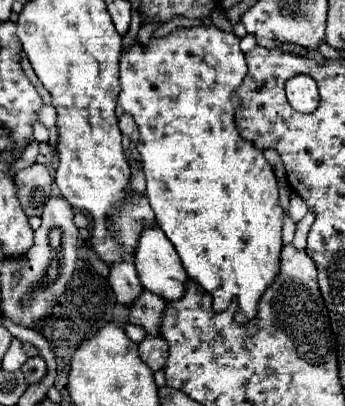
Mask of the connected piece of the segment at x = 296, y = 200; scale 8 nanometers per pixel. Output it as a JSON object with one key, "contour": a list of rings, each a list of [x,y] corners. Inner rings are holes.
{"contour":[[[292,196],[290,198],[290,216],[292,216],[292,220],[294,222],[302,220],[306,212],[308,212],[308,206],[304,204],[304,200],[300,196]]]}

